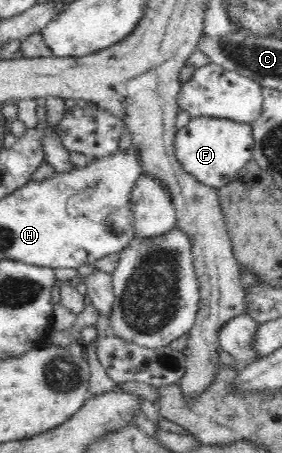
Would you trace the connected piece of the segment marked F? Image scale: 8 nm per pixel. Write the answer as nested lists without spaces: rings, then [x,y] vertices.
[[[193,117],[178,129],[174,151],[182,168],[200,184],[215,190],[237,179],[239,172],[249,163],[253,154],[251,123],[213,117]]]

